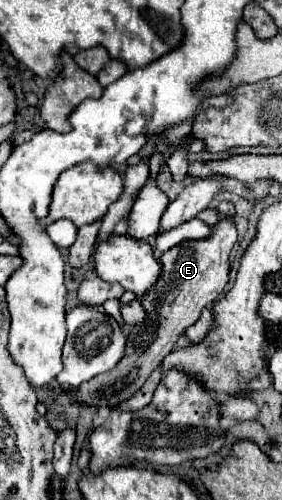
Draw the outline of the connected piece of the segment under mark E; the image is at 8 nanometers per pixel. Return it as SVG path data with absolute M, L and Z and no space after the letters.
M221 201L217 213L219 223L211 225L213 235L209 235L209 239L185 241L161 255L161 283L157 283L157 287L141 299L145 311L157 319L149 321L149 325L133 327L129 331L123 359L117 363L117 367L113 367L113 371L107 371L105 375L95 375L79 387L77 397L81 403L95 407L115 407L123 399L129 399L145 383L145 379L161 365L165 355L173 351L183 329L187 329L199 317L203 307L211 307L215 299L221 295L229 281L229 255L237 241L237 229L235 207L231 201Z

